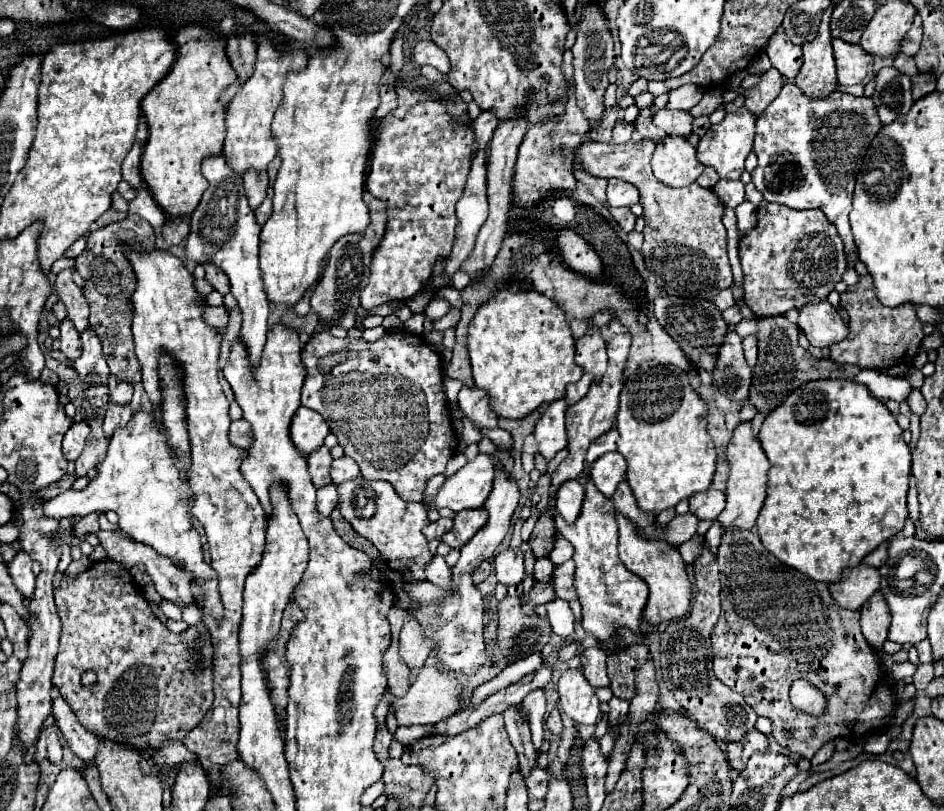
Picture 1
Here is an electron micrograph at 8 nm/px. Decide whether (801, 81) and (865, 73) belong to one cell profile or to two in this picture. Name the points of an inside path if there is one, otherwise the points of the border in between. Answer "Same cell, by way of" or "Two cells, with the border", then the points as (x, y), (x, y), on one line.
Two cells, with the border (832, 38), (832, 49), (836, 62), (836, 77), (838, 80), (838, 84)

